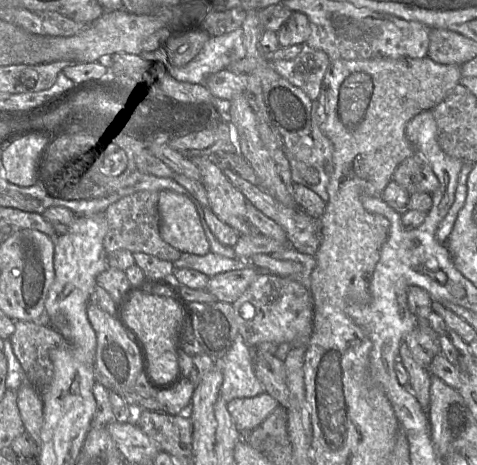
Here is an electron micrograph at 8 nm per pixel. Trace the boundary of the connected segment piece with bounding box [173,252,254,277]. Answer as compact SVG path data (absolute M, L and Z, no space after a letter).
M209 252L205 256L182 253L181 257L173 262L175 268L188 268L213 277L217 274L254 267L249 260L229 259L223 255Z

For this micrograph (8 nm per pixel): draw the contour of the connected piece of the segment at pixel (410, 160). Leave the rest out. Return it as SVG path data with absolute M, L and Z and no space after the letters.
M414 154L406 158L395 170L393 180L410 195L414 193L432 194L439 187L439 180L429 163Z

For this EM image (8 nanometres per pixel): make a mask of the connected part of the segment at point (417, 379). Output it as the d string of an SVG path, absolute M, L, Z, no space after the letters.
M405 342L400 344L399 355L409 374L409 389L419 400L422 409L428 415L430 406L431 373L414 360L412 353Z

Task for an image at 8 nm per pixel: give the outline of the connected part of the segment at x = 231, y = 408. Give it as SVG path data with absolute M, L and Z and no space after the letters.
M267 392L249 398L236 398L228 402L227 409L237 430L248 433L258 426L279 406Z

